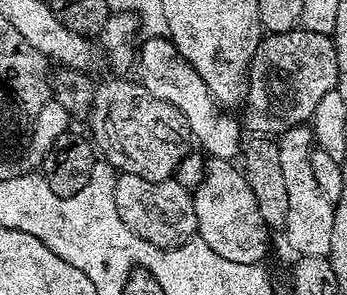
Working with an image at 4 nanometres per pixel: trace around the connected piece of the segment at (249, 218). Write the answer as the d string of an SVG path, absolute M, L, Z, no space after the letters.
M210 158L205 177L193 192L197 209L197 235L217 257L237 265L264 262L269 249L271 229L261 217L257 199L248 185L242 170L234 163L219 158Z

